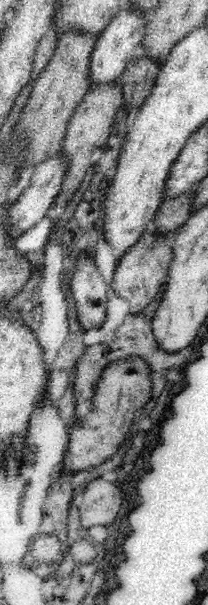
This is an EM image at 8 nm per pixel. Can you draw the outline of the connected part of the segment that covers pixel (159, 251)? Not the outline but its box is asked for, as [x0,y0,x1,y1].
[109,230,173,316]

